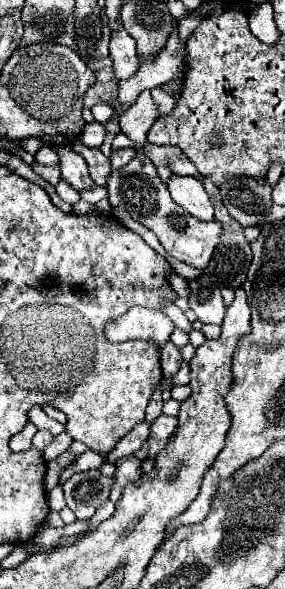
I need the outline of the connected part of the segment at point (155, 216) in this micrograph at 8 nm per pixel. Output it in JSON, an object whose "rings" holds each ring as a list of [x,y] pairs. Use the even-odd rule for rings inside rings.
{"rings":[[[138,153],[126,167],[112,171],[108,177],[108,201],[112,207],[120,205],[128,211],[128,215],[146,225],[150,231],[156,233],[156,237],[160,239],[162,247],[176,259],[196,267],[196,269],[204,269],[220,241],[220,229],[222,225],[218,221],[198,221],[196,217],[192,217],[190,213],[182,211],[180,205],[176,205],[168,193],[166,183],[162,183],[156,167],[152,165],[152,161]]]}

